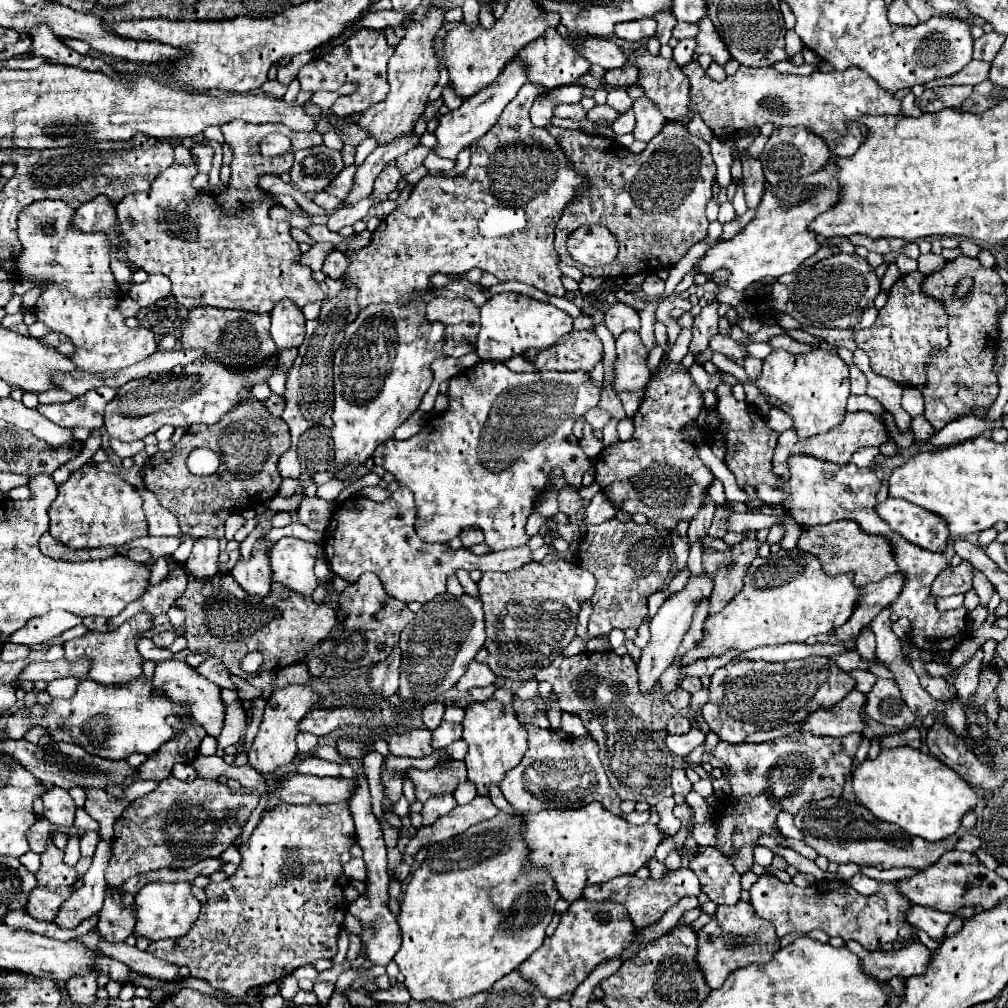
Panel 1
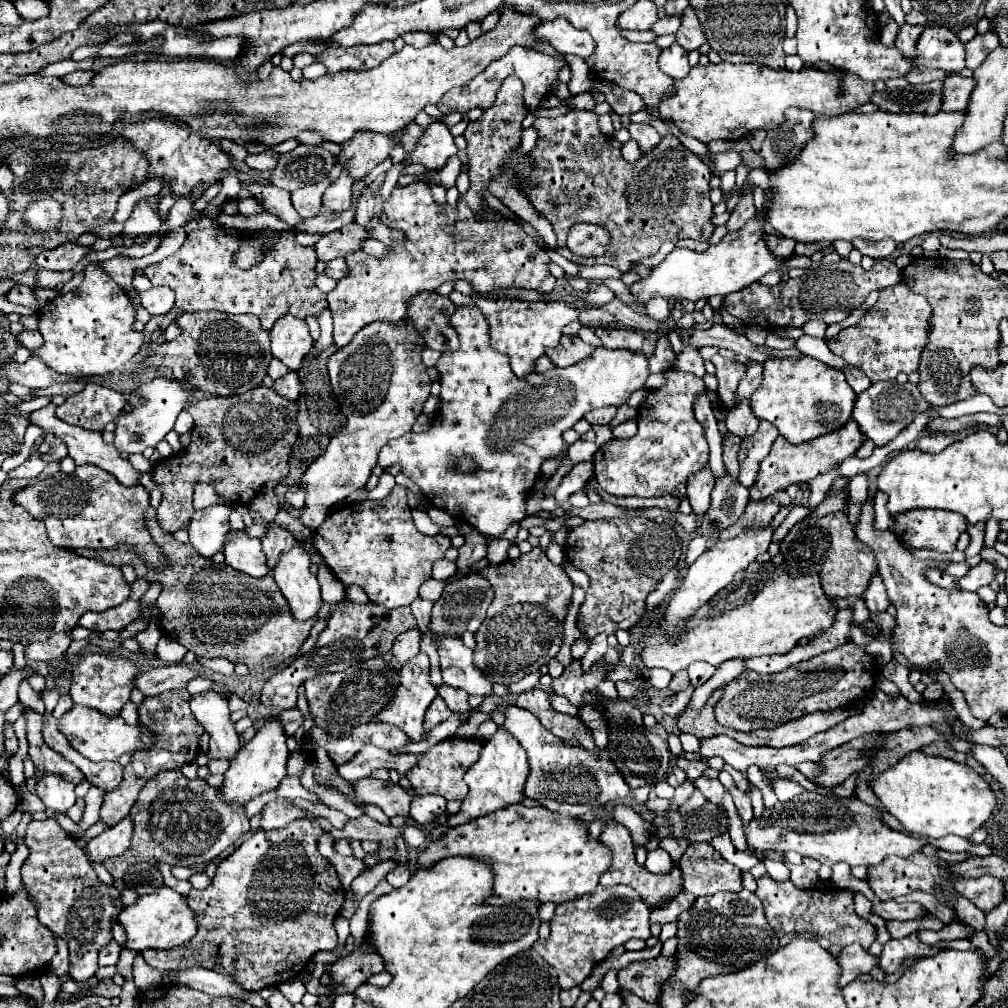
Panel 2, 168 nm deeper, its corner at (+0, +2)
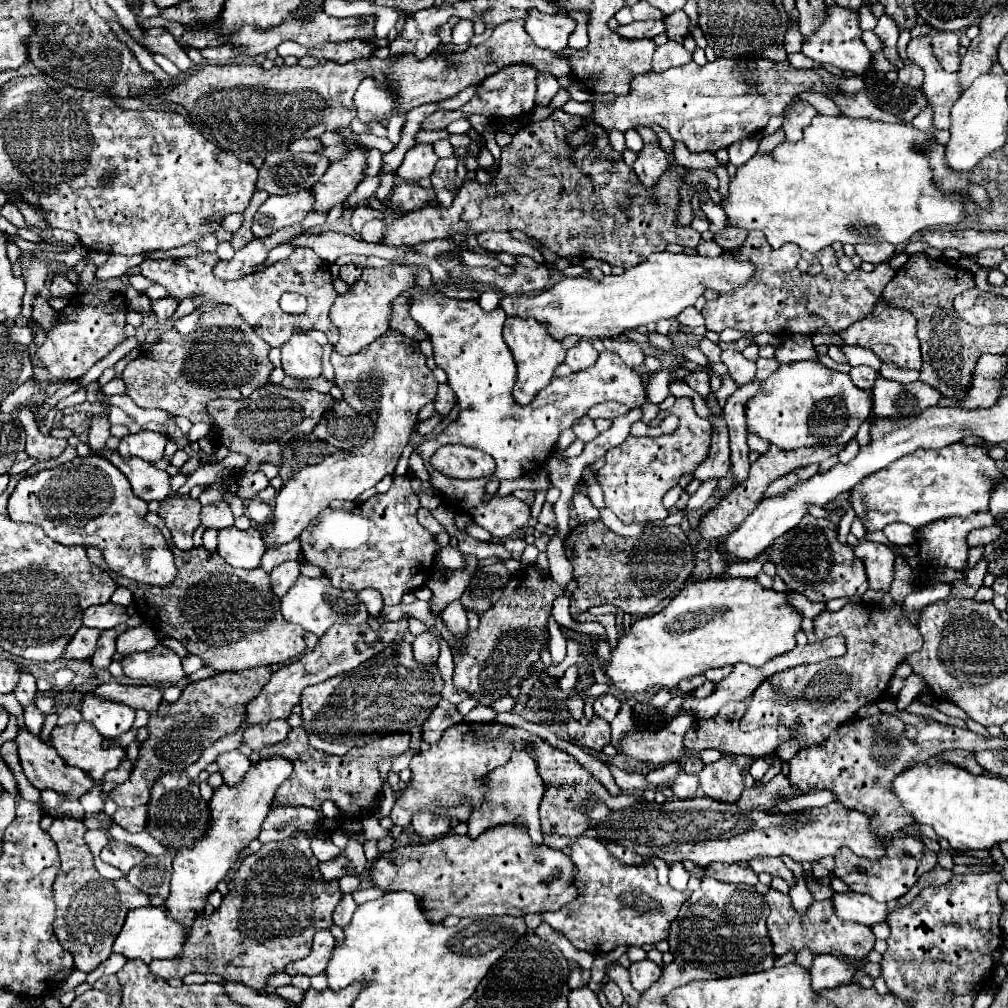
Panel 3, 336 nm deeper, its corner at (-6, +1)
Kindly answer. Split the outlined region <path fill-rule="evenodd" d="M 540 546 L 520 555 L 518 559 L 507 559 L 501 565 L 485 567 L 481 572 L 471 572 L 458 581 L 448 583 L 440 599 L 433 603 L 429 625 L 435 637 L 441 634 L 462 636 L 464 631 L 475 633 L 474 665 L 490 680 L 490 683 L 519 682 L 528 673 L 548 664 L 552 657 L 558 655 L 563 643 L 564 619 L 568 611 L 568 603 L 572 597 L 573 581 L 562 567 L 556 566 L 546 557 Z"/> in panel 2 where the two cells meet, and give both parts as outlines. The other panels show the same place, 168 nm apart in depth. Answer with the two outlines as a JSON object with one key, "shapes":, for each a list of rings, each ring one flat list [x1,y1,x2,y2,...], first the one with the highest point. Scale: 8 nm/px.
{"shapes":[[[540,546,533,547,531,551,520,555,513,562,507,559,501,565,489,564,489,567,481,570,481,574,491,583,495,596,490,608,487,609,486,619,482,621,478,631,475,631,476,648,473,662,490,683,510,685,519,682,528,673,548,664,548,661,556,657,560,651,563,643,564,619,568,614,568,603,573,594,573,581,562,567,556,566,546,556]],[[478,571,467,574,464,579,448,583,440,599,433,603,429,625,434,636,440,637,441,634,462,636,464,631,475,633,486,619,487,609,490,608,494,596,495,591,491,583]]]}

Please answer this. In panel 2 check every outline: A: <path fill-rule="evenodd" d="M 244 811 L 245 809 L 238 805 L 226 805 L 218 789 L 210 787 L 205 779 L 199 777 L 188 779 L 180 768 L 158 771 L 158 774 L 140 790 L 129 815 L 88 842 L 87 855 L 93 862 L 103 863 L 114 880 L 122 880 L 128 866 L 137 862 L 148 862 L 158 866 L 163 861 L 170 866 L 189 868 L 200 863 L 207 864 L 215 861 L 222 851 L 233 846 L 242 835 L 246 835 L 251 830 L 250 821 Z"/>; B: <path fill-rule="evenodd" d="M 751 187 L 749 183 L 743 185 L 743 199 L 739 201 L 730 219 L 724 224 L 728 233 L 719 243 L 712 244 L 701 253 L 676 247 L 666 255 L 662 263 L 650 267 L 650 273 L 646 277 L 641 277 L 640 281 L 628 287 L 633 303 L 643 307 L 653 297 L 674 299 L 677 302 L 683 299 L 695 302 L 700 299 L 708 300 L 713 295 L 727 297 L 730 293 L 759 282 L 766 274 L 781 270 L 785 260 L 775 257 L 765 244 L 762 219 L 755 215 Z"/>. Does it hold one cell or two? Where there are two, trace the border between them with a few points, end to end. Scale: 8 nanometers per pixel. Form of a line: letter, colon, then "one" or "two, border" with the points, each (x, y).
A: two, border (129, 814), (133, 827), (128, 848), (116, 856), (109, 856), (102, 862)
B: two, border (755, 217), (751, 218), (740, 228), (728, 233)

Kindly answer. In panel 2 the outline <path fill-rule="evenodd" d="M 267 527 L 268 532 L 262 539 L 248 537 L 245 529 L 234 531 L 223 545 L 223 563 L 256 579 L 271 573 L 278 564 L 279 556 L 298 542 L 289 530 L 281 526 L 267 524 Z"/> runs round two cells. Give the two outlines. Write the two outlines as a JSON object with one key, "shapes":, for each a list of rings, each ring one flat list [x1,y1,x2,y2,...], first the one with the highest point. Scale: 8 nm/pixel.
{"shapes":[[[267,524,267,527,268,532,261,539,261,543,267,558,266,566,270,570,274,570,276,564,278,564,279,556,282,556,283,552,289,551,298,542,297,538,289,530,281,526]],[[245,529,232,533,232,537,223,545,222,553,224,553,223,563,245,575,262,579,271,573,269,567,266,566,267,558,261,539,248,537]]]}

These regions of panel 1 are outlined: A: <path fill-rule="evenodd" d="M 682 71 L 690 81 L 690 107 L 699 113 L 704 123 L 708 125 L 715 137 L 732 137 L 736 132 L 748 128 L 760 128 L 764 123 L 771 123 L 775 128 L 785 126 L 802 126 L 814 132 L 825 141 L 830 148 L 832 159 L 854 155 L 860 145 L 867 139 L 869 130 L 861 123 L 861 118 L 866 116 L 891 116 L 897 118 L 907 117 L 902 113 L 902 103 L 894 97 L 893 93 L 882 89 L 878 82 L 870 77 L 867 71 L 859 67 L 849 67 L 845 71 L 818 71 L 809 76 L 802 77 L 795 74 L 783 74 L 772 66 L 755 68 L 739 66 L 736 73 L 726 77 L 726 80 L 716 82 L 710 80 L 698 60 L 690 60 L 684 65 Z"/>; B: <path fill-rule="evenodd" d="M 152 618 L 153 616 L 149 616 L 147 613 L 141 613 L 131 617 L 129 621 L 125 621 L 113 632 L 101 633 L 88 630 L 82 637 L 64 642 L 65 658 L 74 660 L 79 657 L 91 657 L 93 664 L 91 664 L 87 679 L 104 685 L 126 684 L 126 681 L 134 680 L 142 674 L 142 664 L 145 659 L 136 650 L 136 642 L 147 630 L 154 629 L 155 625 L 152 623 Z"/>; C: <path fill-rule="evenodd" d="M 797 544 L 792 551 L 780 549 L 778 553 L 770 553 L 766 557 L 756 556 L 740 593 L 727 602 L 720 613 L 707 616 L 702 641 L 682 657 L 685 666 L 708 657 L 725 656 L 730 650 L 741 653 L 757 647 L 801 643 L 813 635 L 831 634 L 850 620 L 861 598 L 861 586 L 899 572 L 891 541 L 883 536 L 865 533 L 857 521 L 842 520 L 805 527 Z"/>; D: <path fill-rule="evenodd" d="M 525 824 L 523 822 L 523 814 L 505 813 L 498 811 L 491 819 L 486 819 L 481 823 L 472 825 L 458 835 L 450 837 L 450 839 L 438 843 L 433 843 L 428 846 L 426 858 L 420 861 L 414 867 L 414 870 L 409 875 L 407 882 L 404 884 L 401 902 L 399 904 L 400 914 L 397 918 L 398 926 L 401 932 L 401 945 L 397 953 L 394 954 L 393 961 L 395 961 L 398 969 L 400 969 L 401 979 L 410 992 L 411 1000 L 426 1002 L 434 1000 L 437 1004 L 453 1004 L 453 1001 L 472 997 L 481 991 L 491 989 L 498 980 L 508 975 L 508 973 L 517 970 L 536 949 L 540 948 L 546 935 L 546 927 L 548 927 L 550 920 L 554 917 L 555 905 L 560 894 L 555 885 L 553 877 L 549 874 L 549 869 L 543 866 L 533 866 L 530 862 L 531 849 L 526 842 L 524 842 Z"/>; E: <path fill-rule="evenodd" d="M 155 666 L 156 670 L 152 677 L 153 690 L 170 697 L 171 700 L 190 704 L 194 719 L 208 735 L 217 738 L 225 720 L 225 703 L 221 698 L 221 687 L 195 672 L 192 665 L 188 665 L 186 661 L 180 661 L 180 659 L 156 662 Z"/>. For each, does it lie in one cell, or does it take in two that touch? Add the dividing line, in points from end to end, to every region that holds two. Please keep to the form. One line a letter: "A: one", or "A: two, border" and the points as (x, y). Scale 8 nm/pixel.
A: one
B: one
C: two, border (797, 548), (812, 552), (821, 568), (829, 574), (850, 571), (854, 582), (860, 586)
D: one
E: one

